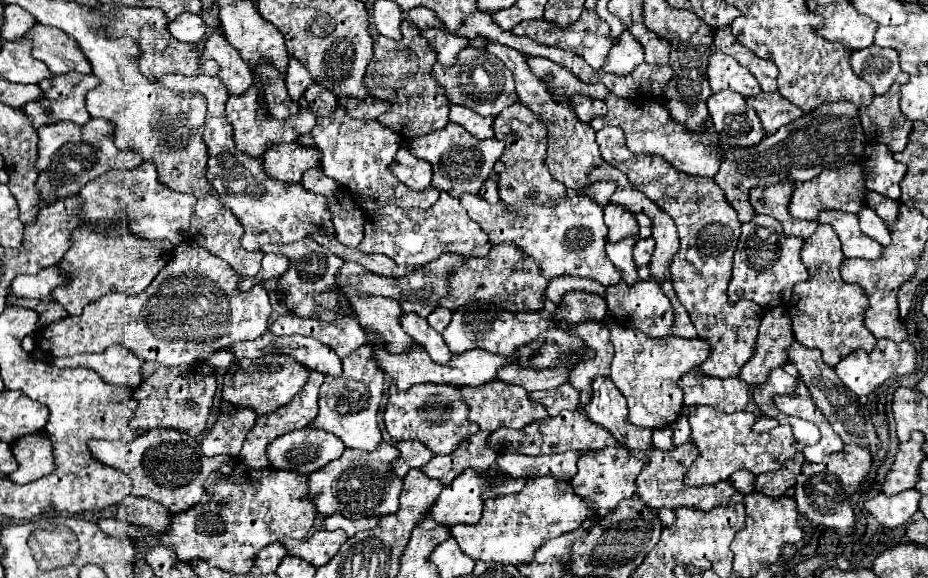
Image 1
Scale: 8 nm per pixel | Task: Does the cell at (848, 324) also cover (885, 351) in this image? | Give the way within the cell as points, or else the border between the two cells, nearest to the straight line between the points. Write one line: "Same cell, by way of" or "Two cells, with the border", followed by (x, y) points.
Two cells, with the border (834, 367), (842, 358), (856, 353), (858, 350), (865, 350), (869, 353), (873, 352), (877, 340)

